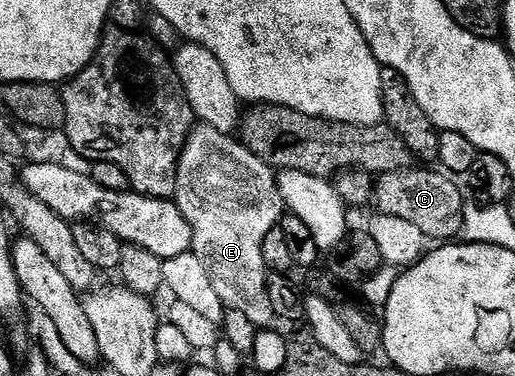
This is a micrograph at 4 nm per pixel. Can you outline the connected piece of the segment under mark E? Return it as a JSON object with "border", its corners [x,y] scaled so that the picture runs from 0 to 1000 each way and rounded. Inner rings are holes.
{"border":[[[398,327],[375,335],[346,428],[338,537],[353,577],[361,577],[373,601],[371,676],[384,681],[392,705],[400,705],[400,726],[408,726],[408,747],[437,819],[485,843],[501,875],[526,872],[534,862],[528,856],[540,848],[520,787],[524,723],[517,694],[509,694],[509,641],[517,641],[517,620],[538,604],[555,569],[551,527],[544,521],[536,489],[538,473],[538,457],[493,418],[493,407],[485,407],[464,367],[423,354],[423,343]]]}

